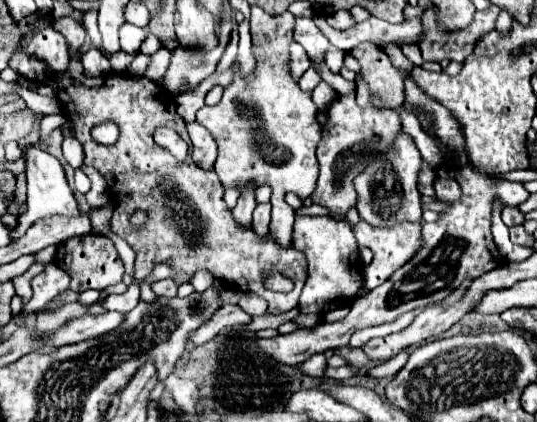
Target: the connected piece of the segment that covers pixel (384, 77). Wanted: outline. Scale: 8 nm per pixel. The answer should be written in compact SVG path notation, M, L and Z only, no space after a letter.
M361 44L353 56L359 60L363 74L363 80L357 82L357 104L367 106L369 94L379 94L391 106L401 106L405 100L405 74L391 66L389 56L373 44Z

